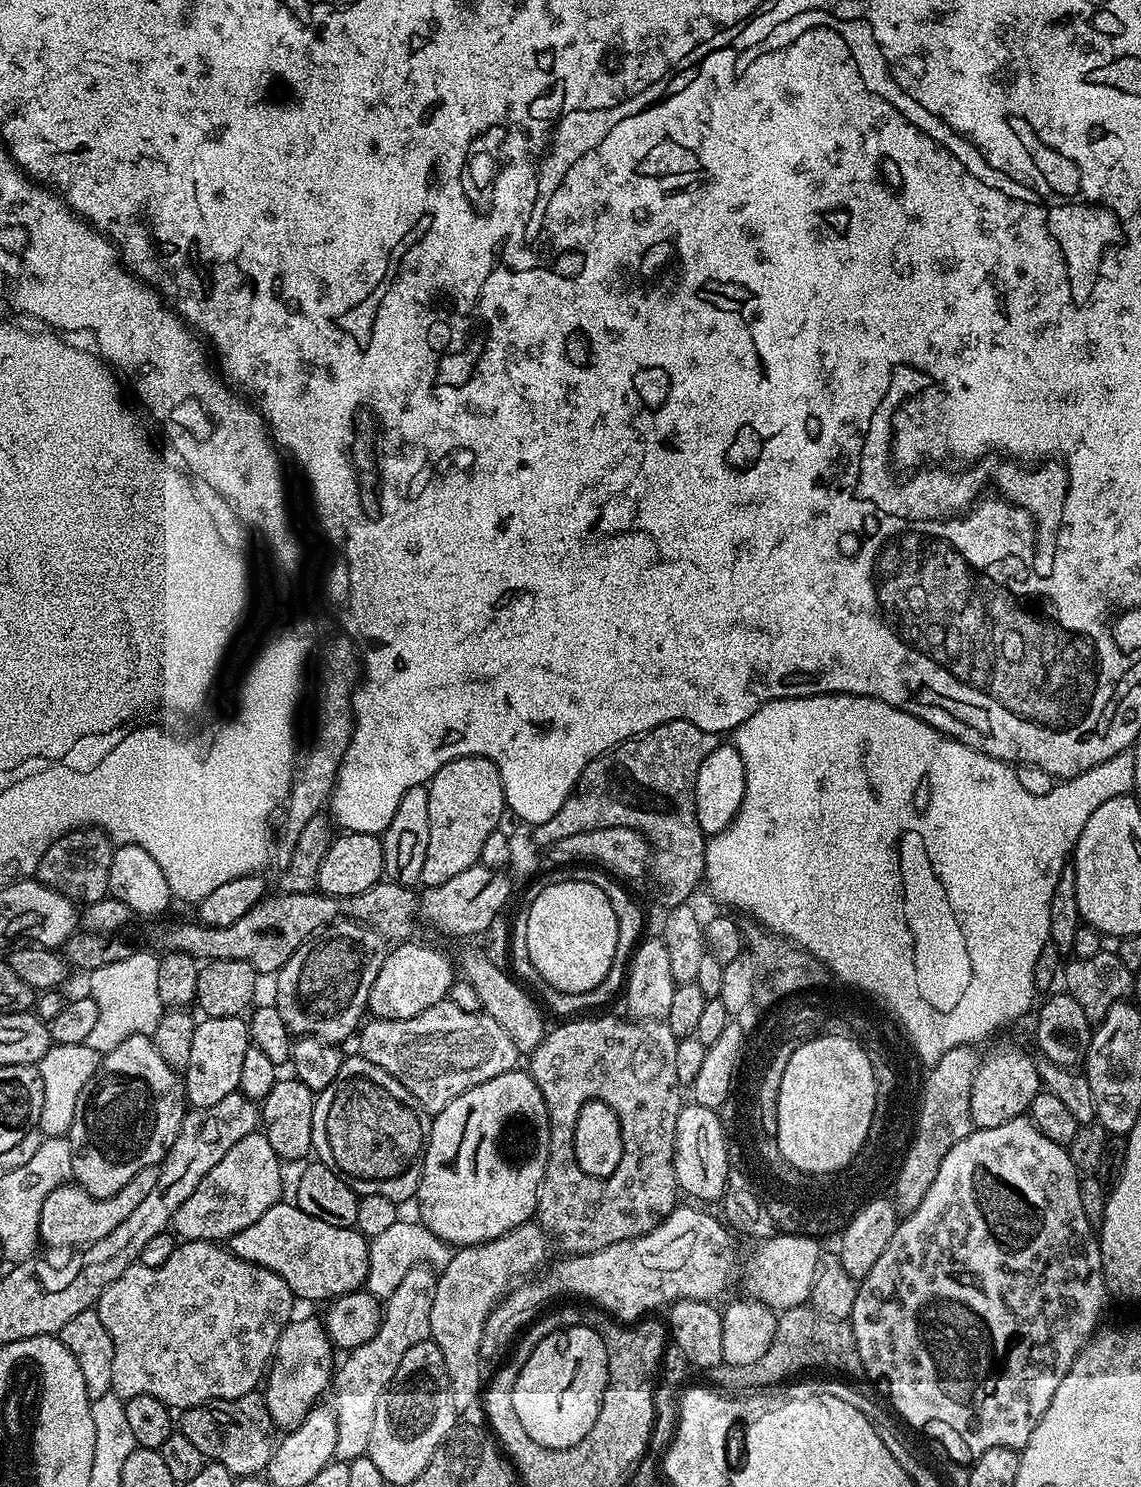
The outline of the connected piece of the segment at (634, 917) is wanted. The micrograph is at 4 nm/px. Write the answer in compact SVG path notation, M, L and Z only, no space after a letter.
M591 866L583 869L582 876L583 879L594 882L594 886L598 886L598 890L602 890L606 894L606 898L610 898L610 906L614 906L614 918L618 918L618 950L614 950L614 962L610 962L610 970L606 974L606 978L602 978L602 982L598 982L598 986L594 986L594 990L583 992L582 994L570 994L569 992L560 992L556 988L552 988L544 981L542 974L538 974L538 970L534 970L534 962L530 962L530 954L526 950L526 934L524 931L516 930L516 933L512 936L513 969L511 968L511 971L514 973L515 979L519 981L521 985L531 989L538 997L539 1003L543 1005L549 1013L552 1011L554 1015L560 1016L556 1018L572 1018L577 1014L587 1013L589 1010L603 1009L600 1008L603 1004L610 1003L612 995L614 995L615 992L617 995L617 993L621 991L622 985L626 980L626 969L630 963L630 957L638 941L645 935L644 912L632 901L631 894L624 889L627 887L625 887L621 881Z

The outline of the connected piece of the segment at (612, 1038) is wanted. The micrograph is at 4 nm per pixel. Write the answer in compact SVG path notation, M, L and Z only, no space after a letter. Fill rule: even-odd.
M588 1014L583 1018L572 1018L567 1022L560 1022L556 1029L549 1031L544 1040L536 1047L535 1050L527 1057L528 1065L526 1071L529 1076L534 1078L538 1090L542 1090L542 1098L546 1102L548 1111L548 1129L550 1130L550 1142L548 1143L548 1157L546 1158L546 1170L542 1174L542 1182L538 1186L538 1202L536 1203L535 1219L541 1228L548 1233L553 1241L556 1240L565 1249L568 1254L579 1254L582 1252L593 1252L602 1250L606 1246L614 1246L614 1242L622 1242L630 1238L636 1238L654 1230L666 1217L671 1214L678 1206L678 1185L676 1175L674 1174L674 1146L676 1145L676 1127L678 1126L678 1114L682 1107L680 1092L682 1085L678 1082L678 1073L674 1070L674 1054L678 1037L670 1030L670 1026L663 1020L646 1020L643 1018L627 1018L623 1020L620 1016L600 1016L604 1014ZM591 1100L600 1100L606 1104L617 1116L621 1128L622 1156L618 1162L617 1169L609 1177L600 1179L591 1177L590 1174L582 1172L578 1162L575 1161L574 1152L574 1132L575 1120L578 1118L582 1106Z

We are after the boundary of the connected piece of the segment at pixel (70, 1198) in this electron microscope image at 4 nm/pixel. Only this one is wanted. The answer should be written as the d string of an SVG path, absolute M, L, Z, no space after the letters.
M159 1167L143 1168L110 1198L94 1198L75 1182L69 1182L50 1190L46 1194L46 1202L42 1202L40 1215L40 1240L52 1248L72 1248L83 1250L88 1245L106 1238L110 1230L122 1226L126 1218L142 1203L142 1198L154 1190L154 1182L158 1182Z

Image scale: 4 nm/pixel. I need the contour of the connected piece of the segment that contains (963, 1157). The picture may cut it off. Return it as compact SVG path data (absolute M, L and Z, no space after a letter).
M1027 1115L1015 1116L1002 1126L976 1128L954 1145L946 1158L942 1158L938 1175L934 1182L930 1182L926 1198L918 1202L918 1210L907 1213L897 1223L894 1238L886 1242L886 1250L882 1250L878 1262L874 1262L870 1274L859 1281L850 1323L861 1365L865 1369L868 1367L874 1379L884 1379L888 1383L888 1396L896 1407L895 1415L908 1428L921 1428L930 1439L937 1440L944 1447L950 1459L963 1466L982 1458L986 1450L1022 1450L1028 1445L1034 1426L1038 1426L1046 1414L1046 1406L1050 1406L1050 1398L1054 1398L1054 1390L1058 1390L1058 1382L1066 1378L1076 1355L1092 1339L1101 1323L1100 1310L1102 1312L1106 1306L1104 1267L1097 1229L1086 1218L1086 1210L1082 1210L1080 1182L1081 1177L1068 1156L1067 1147L1046 1138L1046 1134L1042 1134Z

